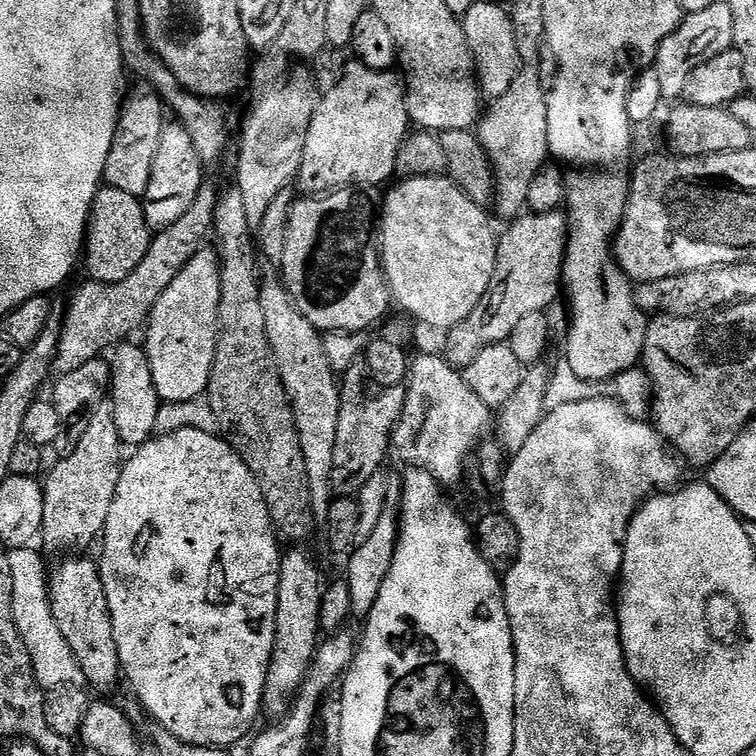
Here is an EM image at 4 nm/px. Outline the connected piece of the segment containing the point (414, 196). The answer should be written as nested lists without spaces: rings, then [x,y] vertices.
[[[447,175],[409,176],[399,182],[401,184],[393,183],[387,189],[388,197],[384,204],[382,200],[382,219],[378,224],[378,247],[384,277],[392,289],[393,301],[401,304],[413,321],[421,320],[432,328],[450,330],[462,322],[478,302],[482,302],[490,286],[490,278],[494,278],[498,232],[492,229],[492,220],[484,213],[487,211],[474,203]]]

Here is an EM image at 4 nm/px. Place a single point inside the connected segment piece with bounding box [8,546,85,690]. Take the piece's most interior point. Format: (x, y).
(54, 664)

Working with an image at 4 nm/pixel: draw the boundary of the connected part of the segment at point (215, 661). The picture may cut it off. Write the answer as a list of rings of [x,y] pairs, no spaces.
[[[194,428],[174,430],[165,436],[153,435],[152,439],[139,445],[133,452],[136,453],[129,460],[127,457],[120,469],[114,506],[110,506],[110,518],[106,518],[102,533],[104,549],[98,555],[102,586],[106,590],[106,602],[110,602],[110,618],[114,622],[114,642],[118,642],[120,667],[126,680],[132,683],[141,706],[153,716],[151,719],[155,723],[170,730],[174,738],[207,748],[227,749],[228,744],[238,743],[244,735],[247,737],[253,731],[252,723],[256,715],[262,712],[264,687],[276,641],[282,544],[276,529],[272,527],[260,483],[254,478],[243,456],[223,435]]]

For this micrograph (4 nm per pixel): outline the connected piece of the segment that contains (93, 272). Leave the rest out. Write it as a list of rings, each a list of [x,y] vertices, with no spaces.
[[[107,186],[101,187],[92,203],[92,212],[88,215],[88,231],[86,233],[86,260],[88,256],[88,273],[91,279],[98,282],[122,282],[122,278],[130,278],[134,270],[138,270],[138,262],[146,258],[152,245],[154,229],[148,223],[148,213],[144,211],[144,200],[134,194],[126,194],[126,190],[118,190]]]

